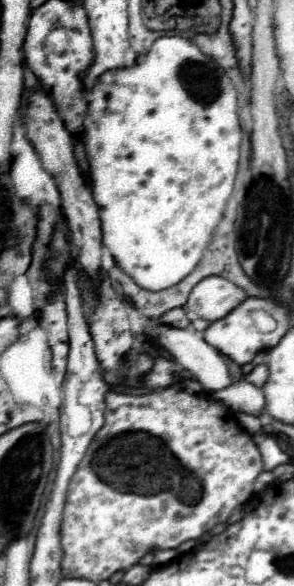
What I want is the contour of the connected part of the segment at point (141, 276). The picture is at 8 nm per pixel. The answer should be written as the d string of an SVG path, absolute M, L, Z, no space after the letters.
M163 36L155 40L149 54L143 54L137 58L137 62L131 68L119 68L109 70L99 76L93 90L87 94L89 110L85 114L85 156L89 156L89 180L93 188L95 204L99 206L101 216L101 230L103 230L103 244L113 252L113 258L117 266L129 274L137 286L157 292L175 286L181 282L187 274L193 272L197 262L201 260L205 248L209 246L213 238L213 230L217 228L223 210L227 206L227 200L233 192L233 180L237 174L237 162L239 162L239 144L241 144L241 126L237 118L237 92L231 84L231 80L225 76L223 68L219 68L209 56L205 56L193 42L181 38L181 36Z

